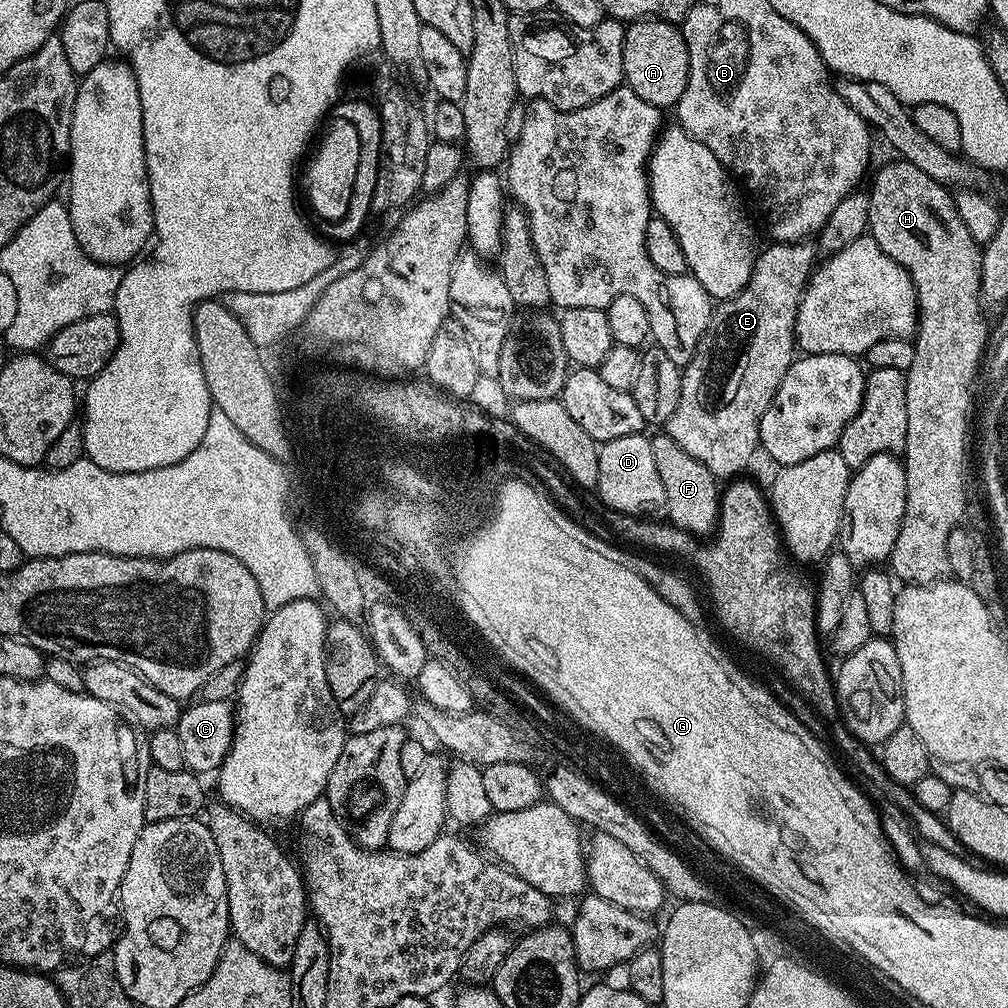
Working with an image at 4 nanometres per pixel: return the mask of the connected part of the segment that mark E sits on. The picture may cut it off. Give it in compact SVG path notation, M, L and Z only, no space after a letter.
M779 242L769 243L769 248L759 253L756 258L756 265L752 271L752 277L746 287L744 287L737 296L731 296L729 300L721 300L713 307L712 317L710 318L710 326L706 330L706 334L702 334L702 338L698 342L698 346L694 350L694 358L690 358L688 364L683 365L680 377L682 378L682 398L678 398L678 410L674 410L674 414L670 417L666 425L666 435L674 438L674 442L678 442L678 446L682 446L682 450L686 450L692 458L698 458L698 462L702 462L702 466L706 466L706 470L710 470L717 478L736 478L741 475L740 472L752 460L752 455L758 452L760 448L760 423L762 422L762 414L766 414L766 406L770 406L770 402L774 398L774 394L778 390L778 386L782 382L782 378L786 378L786 370L792 365L794 359L794 349L796 343L796 315L798 314L798 306L800 300L804 296L804 290L808 286L812 273L817 267L818 248L812 242L797 242L794 244L782 244Z

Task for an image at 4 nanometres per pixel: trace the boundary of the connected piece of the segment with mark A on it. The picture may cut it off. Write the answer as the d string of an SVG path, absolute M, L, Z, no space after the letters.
M645 18L631 21L624 29L622 42L624 84L650 106L675 109L688 85L690 58L684 33L673 21Z

